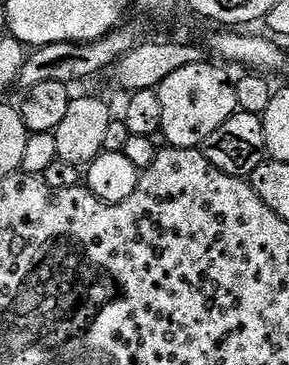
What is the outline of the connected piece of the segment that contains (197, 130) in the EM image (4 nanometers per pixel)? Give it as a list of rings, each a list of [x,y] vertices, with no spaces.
[[[203,60],[192,64],[188,68],[180,68],[180,72],[172,72],[172,76],[168,76],[168,80],[164,80],[164,84],[158,86],[157,92],[160,96],[160,105],[164,120],[162,121],[161,137],[166,137],[171,147],[180,150],[193,150],[201,147],[204,140],[208,140],[208,136],[212,136],[212,132],[216,132],[216,128],[220,128],[220,124],[224,124],[224,120],[228,120],[238,110],[236,104],[236,92],[234,91],[234,82],[229,78],[223,67],[209,66],[209,61]]]

